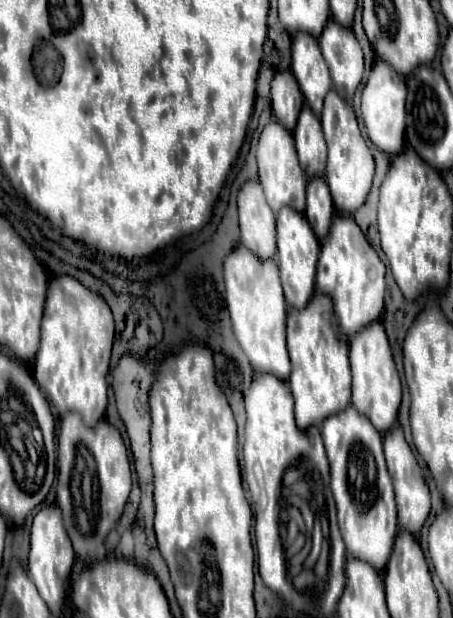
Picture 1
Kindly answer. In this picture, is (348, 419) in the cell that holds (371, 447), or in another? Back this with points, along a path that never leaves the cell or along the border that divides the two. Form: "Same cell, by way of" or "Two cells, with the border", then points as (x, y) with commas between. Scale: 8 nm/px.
Same cell, by way of (362, 433)

